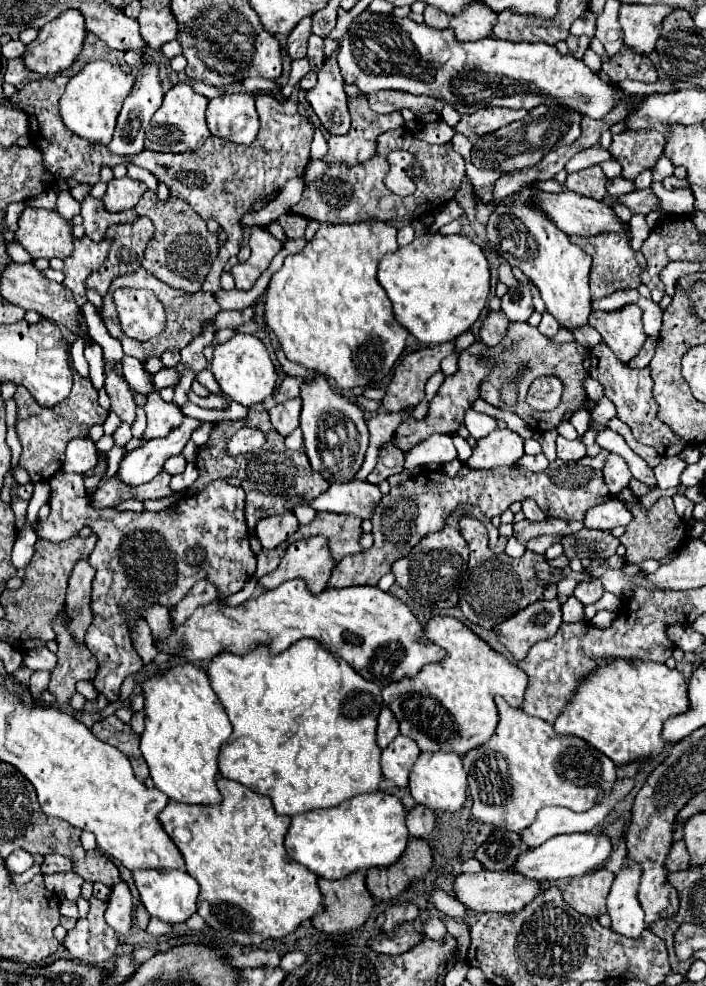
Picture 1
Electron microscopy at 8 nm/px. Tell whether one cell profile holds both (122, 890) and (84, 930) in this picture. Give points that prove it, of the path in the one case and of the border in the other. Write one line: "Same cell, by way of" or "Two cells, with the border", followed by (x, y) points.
Two cells, with the border (108, 902), (108, 907), (106, 908), (105, 913), (105, 921), (115, 931), (117, 931), (118, 934), (122, 936)

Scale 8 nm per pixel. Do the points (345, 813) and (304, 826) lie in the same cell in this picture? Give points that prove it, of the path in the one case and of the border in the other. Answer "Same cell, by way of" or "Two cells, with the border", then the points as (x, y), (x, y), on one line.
Same cell, by way of (329, 828)

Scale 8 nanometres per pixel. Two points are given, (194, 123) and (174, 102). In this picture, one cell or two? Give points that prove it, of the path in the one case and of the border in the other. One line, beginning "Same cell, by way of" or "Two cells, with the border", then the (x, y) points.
Same cell, by way of (182, 115)

